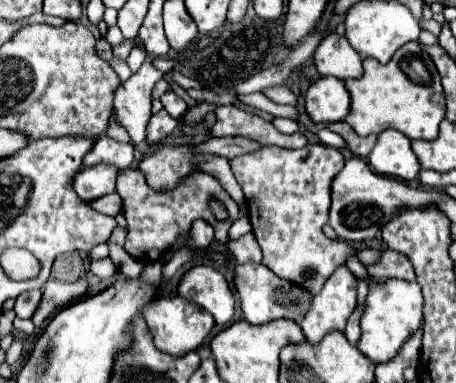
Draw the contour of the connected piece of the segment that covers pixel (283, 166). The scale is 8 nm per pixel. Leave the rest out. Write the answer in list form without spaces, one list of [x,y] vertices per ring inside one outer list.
[[[306,144],[298,150],[286,150],[280,146],[264,146],[258,152],[236,156],[230,160],[234,178],[244,190],[248,216],[252,222],[252,230],[256,234],[256,240],[262,248],[262,264],[268,266],[276,276],[288,278],[294,284],[300,284],[302,288],[310,290],[312,294],[318,294],[328,280],[328,276],[346,262],[346,258],[354,252],[344,240],[330,240],[324,236],[322,228],[328,222],[328,210],[330,210],[330,186],[332,178],[344,168],[344,154],[336,148],[324,146],[324,144]]]

